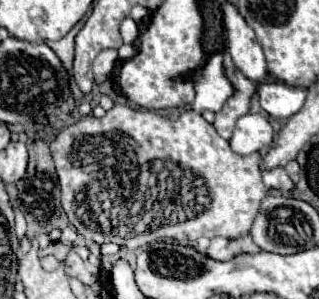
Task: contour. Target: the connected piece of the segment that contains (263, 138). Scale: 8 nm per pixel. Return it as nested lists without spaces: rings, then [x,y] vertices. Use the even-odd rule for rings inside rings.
[[[245,114],[237,120],[229,140],[231,150],[239,156],[259,152],[273,142],[273,128],[263,114]]]

